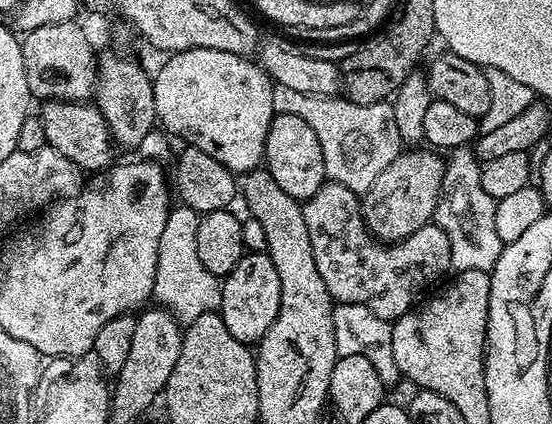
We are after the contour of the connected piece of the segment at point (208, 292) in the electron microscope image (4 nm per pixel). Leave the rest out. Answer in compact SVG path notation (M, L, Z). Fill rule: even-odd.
M180 203L169 208L166 227L162 227L162 239L158 239L158 263L154 275L152 297L157 306L163 307L181 323L198 319L198 315L215 313L220 307L221 278L210 275L198 259L198 223L201 214L189 205Z

